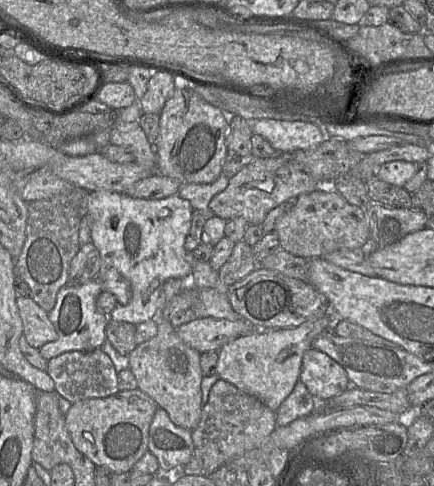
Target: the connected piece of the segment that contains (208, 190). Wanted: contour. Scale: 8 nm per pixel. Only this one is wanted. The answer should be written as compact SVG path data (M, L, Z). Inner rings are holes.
M221 174L214 182L209 184L185 184L178 191L178 195L188 200L193 210L198 211L206 220L215 216L209 208L211 199L225 190L229 179Z

